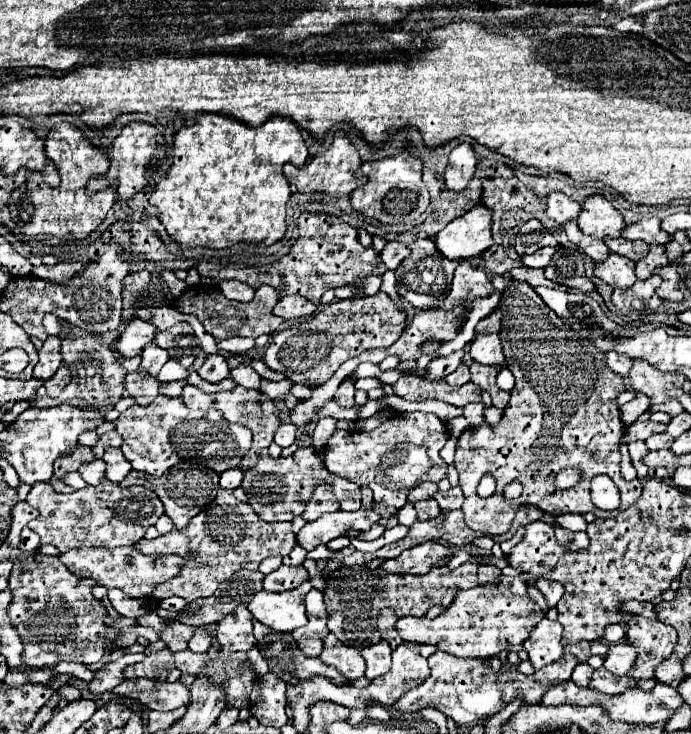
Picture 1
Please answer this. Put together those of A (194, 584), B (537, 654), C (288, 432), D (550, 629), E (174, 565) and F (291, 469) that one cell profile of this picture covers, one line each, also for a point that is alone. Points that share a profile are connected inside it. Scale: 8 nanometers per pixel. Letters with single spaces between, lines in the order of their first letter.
A
B D
C
E
F

